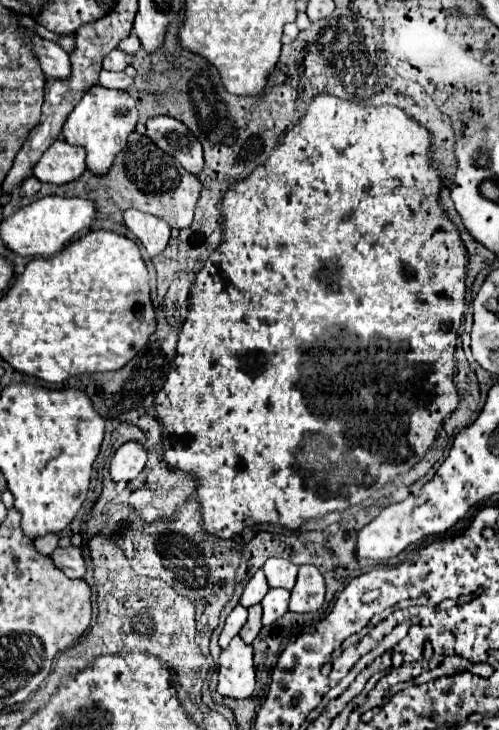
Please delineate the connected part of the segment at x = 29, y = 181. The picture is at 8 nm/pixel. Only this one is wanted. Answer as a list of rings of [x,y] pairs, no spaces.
[[[30,176],[30,178],[26,178],[26,180],[22,182],[22,186],[18,188],[18,194],[30,198],[30,196],[34,196],[34,194],[40,190],[40,186],[42,186],[42,184],[40,184],[34,176]]]

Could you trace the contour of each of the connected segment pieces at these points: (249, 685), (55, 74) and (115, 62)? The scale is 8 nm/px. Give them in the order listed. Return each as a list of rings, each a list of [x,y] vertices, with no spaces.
[[[234,636],[228,648],[220,654],[218,694],[228,698],[248,698],[254,692],[254,664],[252,646],[240,636]]]
[[[36,36],[32,38],[32,44],[34,44],[34,52],[40,58],[40,66],[48,78],[66,80],[70,76],[70,70],[72,70],[70,56],[56,42]]]
[[[118,48],[104,58],[104,70],[120,72],[120,70],[124,70],[126,66],[128,66],[128,56],[126,56],[122,50],[118,50]]]

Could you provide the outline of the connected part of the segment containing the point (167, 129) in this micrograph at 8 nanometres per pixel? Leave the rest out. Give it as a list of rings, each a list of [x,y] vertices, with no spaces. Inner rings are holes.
[[[154,116],[146,122],[146,134],[166,154],[176,158],[190,174],[200,174],[204,168],[204,152],[198,138],[176,118]]]

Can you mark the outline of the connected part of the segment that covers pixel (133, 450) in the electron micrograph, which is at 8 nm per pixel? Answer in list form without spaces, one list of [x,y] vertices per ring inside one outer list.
[[[134,440],[126,442],[124,446],[118,448],[118,452],[112,458],[112,464],[110,464],[112,480],[128,482],[128,480],[136,478],[144,470],[146,458],[148,458],[148,452],[140,442],[134,442]]]

